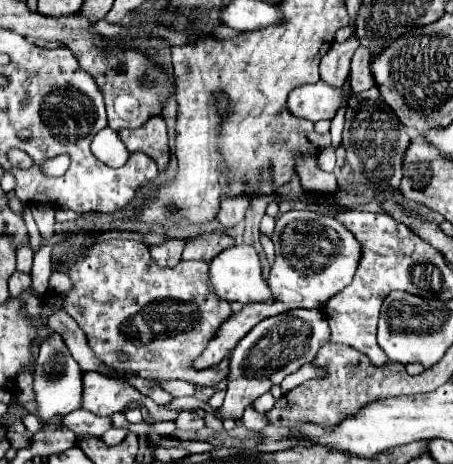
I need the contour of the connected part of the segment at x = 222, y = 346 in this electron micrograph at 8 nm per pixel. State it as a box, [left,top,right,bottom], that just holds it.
[193,211,361,369]

